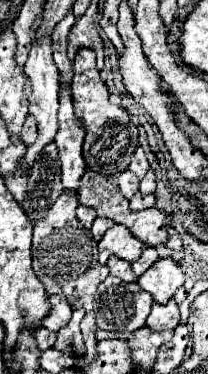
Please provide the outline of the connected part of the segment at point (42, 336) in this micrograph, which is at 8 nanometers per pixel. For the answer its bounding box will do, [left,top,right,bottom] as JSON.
[35,327,55,351]

